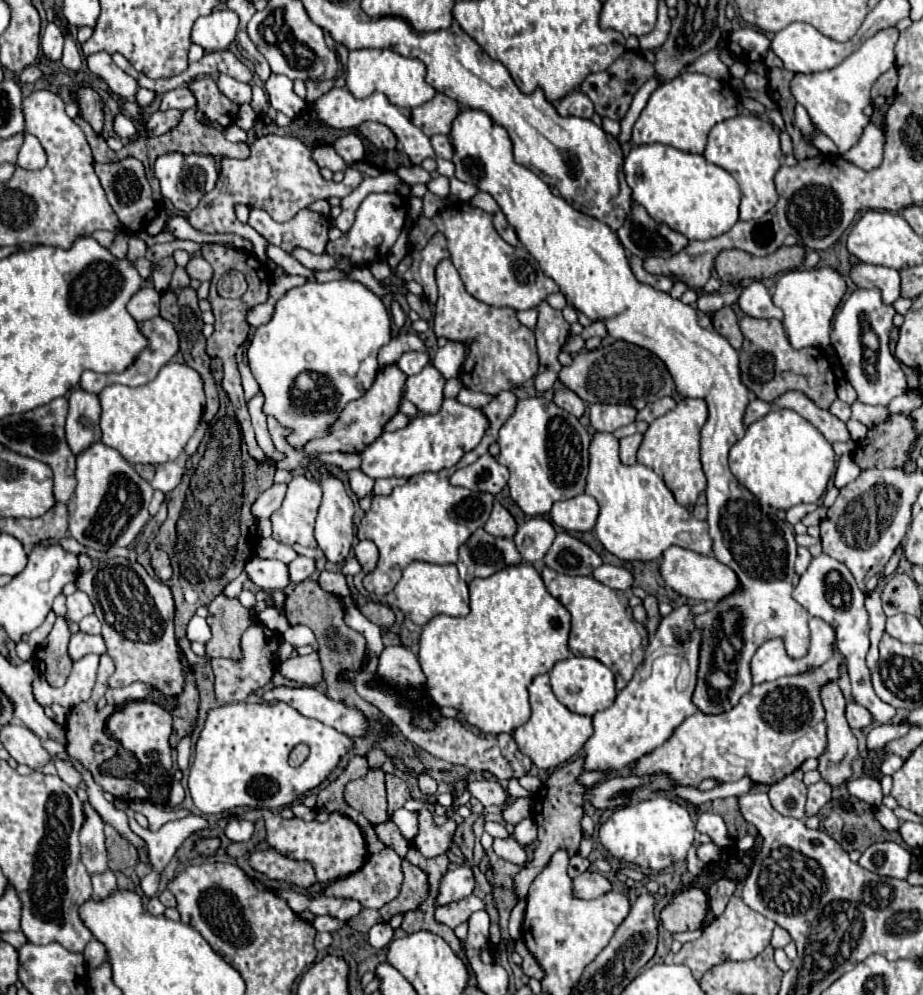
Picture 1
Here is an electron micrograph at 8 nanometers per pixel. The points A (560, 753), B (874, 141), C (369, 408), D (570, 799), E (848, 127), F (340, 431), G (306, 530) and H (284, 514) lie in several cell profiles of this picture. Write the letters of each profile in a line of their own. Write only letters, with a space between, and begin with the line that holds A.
A
B
C F
D
E
G H

